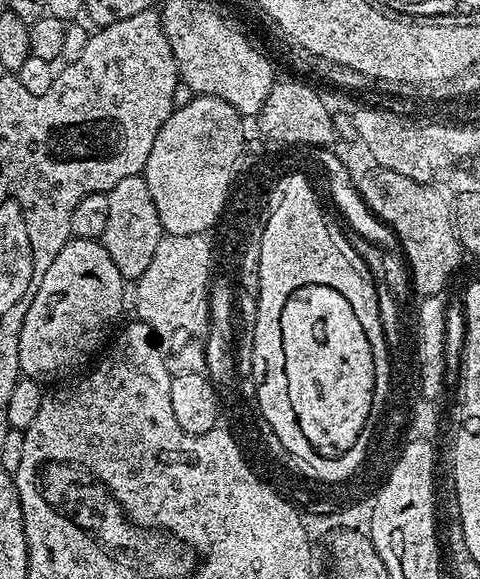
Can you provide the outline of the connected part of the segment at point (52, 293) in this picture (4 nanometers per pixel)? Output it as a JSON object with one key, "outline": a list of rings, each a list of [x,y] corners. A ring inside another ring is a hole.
{"outline":[[[71,239],[70,243],[56,254],[52,266],[44,274],[40,286],[36,290],[36,298],[32,298],[32,306],[28,306],[28,314],[24,318],[24,326],[20,330],[20,372],[23,377],[39,382],[58,380],[78,368],[98,347],[106,336],[106,327],[117,316],[123,315],[122,290],[124,281],[120,270],[116,270],[116,262],[108,254],[108,250],[96,240]]]}

